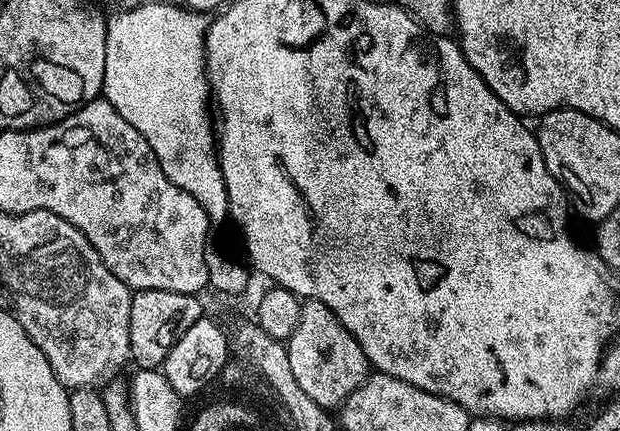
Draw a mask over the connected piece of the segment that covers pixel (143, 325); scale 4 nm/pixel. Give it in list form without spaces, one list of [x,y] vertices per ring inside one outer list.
[[[141,290],[132,293],[129,308],[129,344],[131,345],[130,361],[141,370],[159,370],[169,356],[173,344],[197,320],[204,317],[205,310],[194,294],[165,292],[164,290]]]

